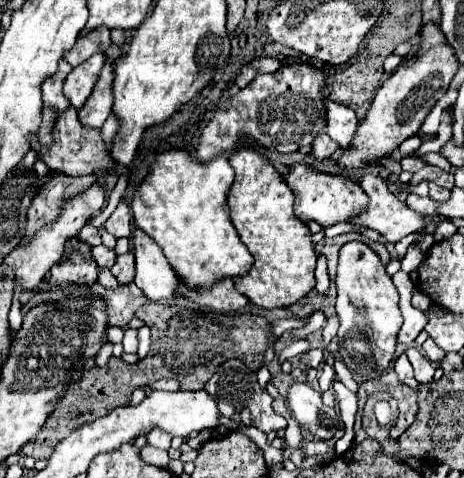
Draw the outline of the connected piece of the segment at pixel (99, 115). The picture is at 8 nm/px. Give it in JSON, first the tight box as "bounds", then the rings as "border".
{"bounds":[78,59,116,127],"border":[[[106,59],[100,77],[96,81],[96,87],[92,89],[92,95],[84,103],[84,107],[78,109],[80,121],[88,127],[102,127],[104,121],[110,115],[112,107],[112,79],[114,79],[114,65],[116,59]]]}

